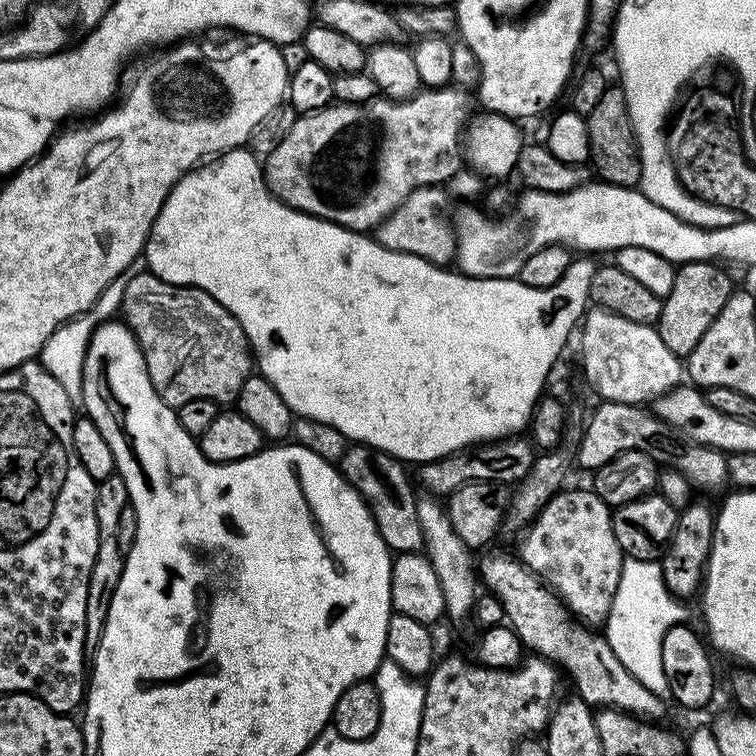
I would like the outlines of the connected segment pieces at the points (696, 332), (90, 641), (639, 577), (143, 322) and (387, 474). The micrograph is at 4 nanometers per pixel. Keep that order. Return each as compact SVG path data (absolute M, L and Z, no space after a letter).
M699 260L689 264L679 265L676 269L674 290L663 297L660 306L660 316L656 319L655 330L666 342L666 350L674 355L686 358L702 342L702 334L714 326L714 318L722 314L722 306L731 298L734 285L732 280L723 272L719 263L710 260Z
M110 474L97 483L96 517L98 518L100 541L94 570L90 574L90 586L86 594L86 642L84 646L88 650L95 650L102 638L102 630L106 626L106 614L110 614L110 601L114 598L114 590L118 590L118 578L122 578L126 553L120 549L118 542L118 522L122 519L122 510L126 510L129 506L126 482L122 482L120 476Z
M625 559L615 577L616 593L612 596L612 604L607 605L606 639L610 650L654 694L668 696L666 670L662 670L662 640L668 628L681 623L685 619L684 608L679 599L672 595L664 581L664 575L656 560Z
M147 270L129 275L122 305L122 320L134 334L146 358L146 370L150 374L150 382L154 382L154 390L171 408L179 410L182 402L191 402L193 398L210 398L221 406L231 405L242 390L242 382L253 375L254 357L242 326L234 314L226 310L226 306L219 304L201 288L171 284L159 280Z
M355 442L347 445L344 457L338 460L340 473L348 485L364 499L372 510L378 530L393 553L420 552L424 546L422 526L418 522L417 489L412 489L412 480L403 463L389 452L369 448L367 444Z

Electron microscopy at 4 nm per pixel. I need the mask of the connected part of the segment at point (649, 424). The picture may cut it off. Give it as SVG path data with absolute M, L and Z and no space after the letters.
M622 402L597 403L596 413L589 415L586 420L584 437L580 440L578 457L580 464L589 470L608 464L618 454L630 450L642 450L656 460L657 465L668 470L675 470L692 483L693 489L704 492L716 492L723 484L729 483L728 456L710 445L700 445L685 432L666 423L663 418L656 416L653 409L639 404L623 404Z

